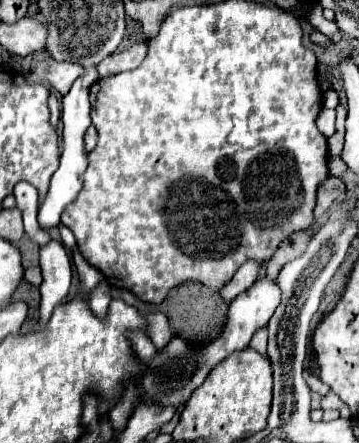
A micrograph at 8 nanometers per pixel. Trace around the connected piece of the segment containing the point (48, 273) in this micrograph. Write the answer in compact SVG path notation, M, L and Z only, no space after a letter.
M51 241L49 245L41 247L41 271L43 283L39 287L39 329L45 329L53 309L67 301L71 285L71 261L65 247L59 241Z

